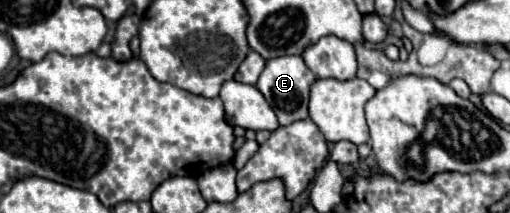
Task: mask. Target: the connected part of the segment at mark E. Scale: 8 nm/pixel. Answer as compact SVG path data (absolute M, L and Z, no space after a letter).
M286 55L266 61L266 67L256 83L272 111L276 113L280 125L290 125L294 121L308 119L308 99L310 99L310 87L316 81L316 75L306 67L304 59L298 55Z

